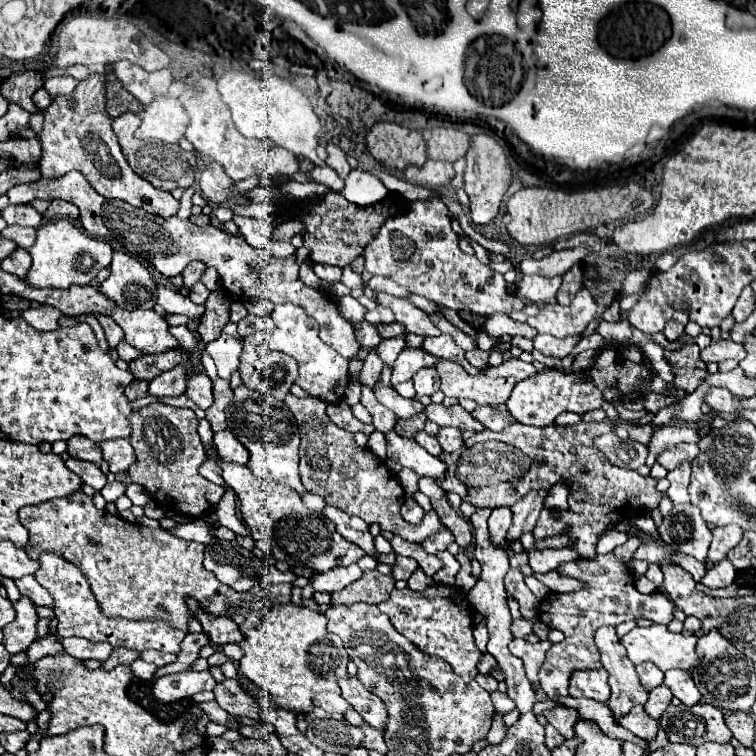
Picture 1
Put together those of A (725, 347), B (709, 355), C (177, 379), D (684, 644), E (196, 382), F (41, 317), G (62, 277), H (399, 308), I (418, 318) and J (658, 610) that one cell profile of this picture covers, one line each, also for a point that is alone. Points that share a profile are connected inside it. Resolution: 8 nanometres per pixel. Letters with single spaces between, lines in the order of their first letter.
A B
C
D
E
F
G
H I
J

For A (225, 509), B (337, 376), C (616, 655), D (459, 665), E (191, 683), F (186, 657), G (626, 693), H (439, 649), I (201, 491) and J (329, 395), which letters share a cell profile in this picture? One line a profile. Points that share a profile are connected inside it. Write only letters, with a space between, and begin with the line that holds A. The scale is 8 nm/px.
A
B J
C G
D H
E
F
I

